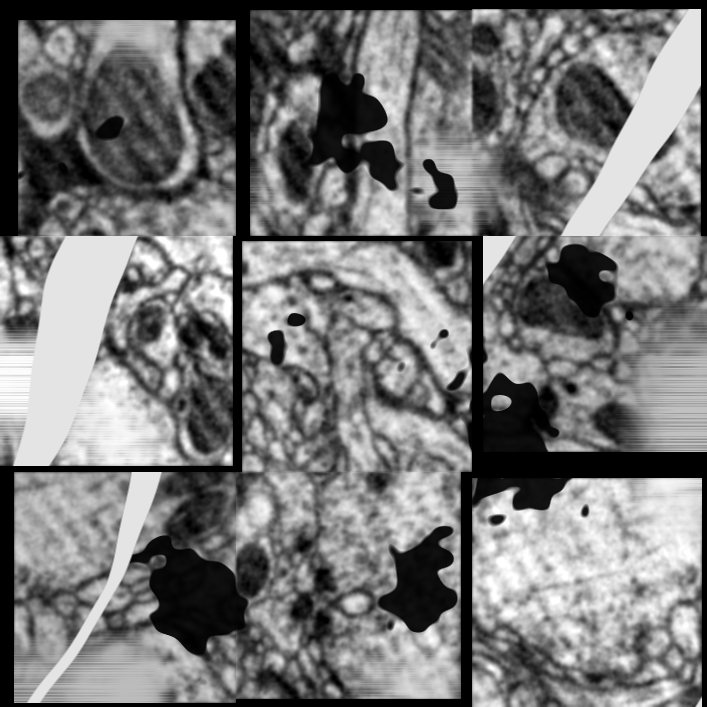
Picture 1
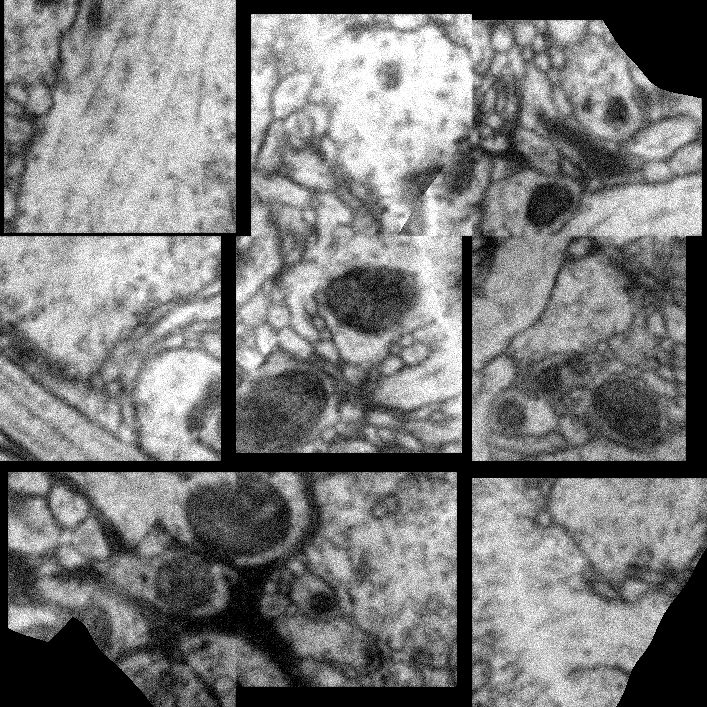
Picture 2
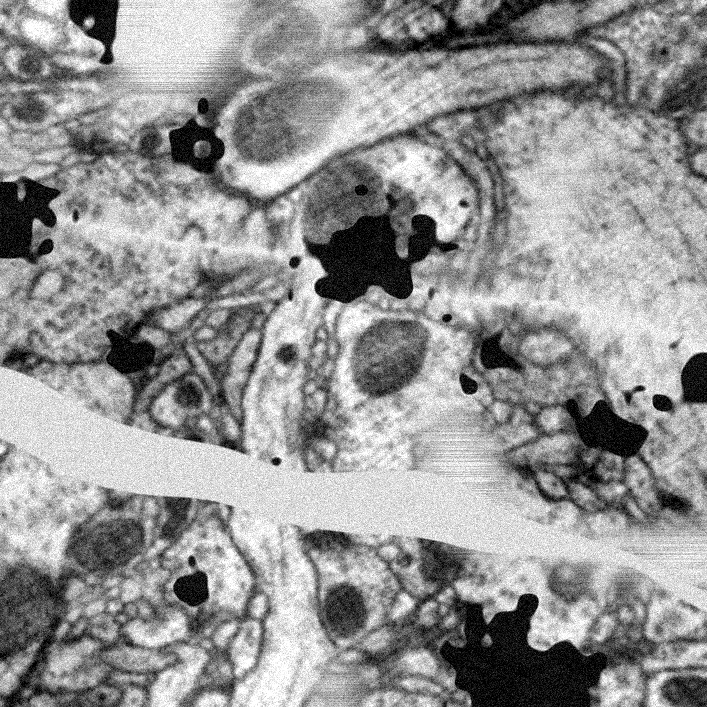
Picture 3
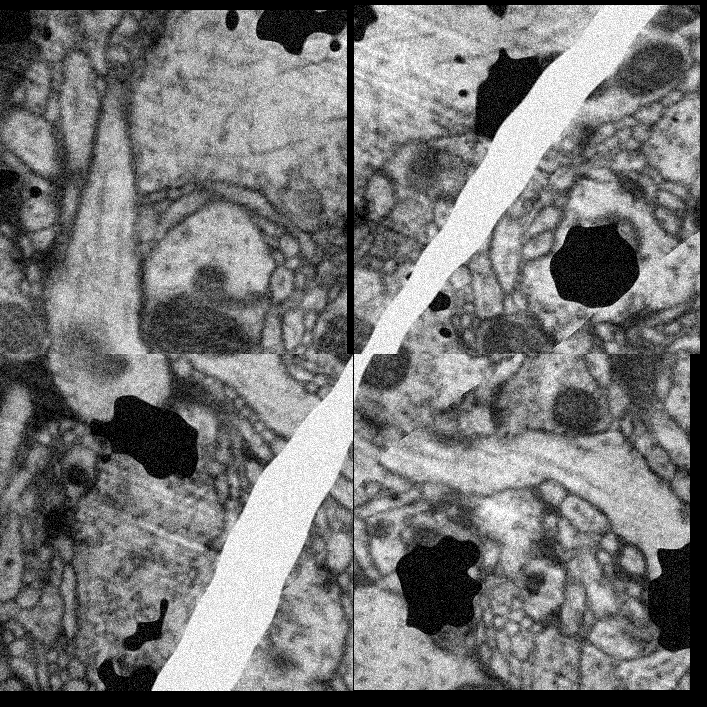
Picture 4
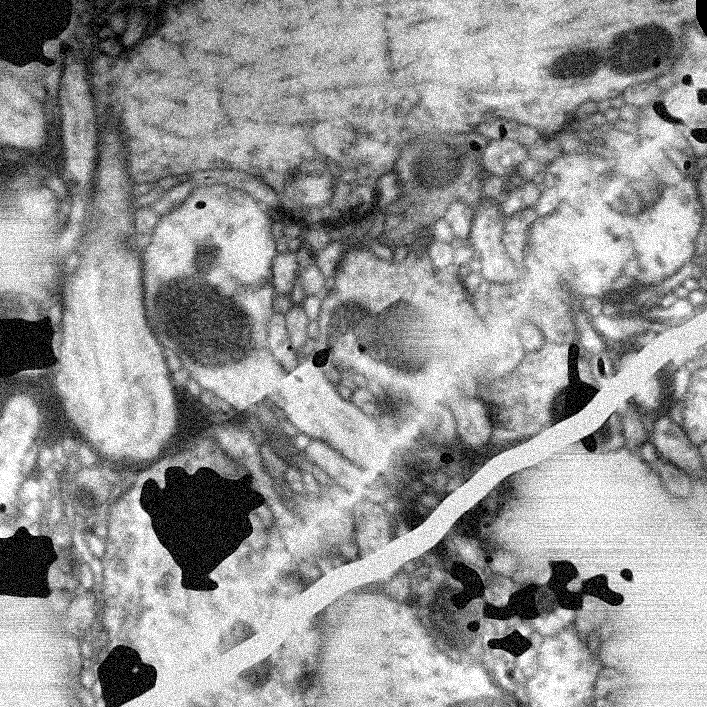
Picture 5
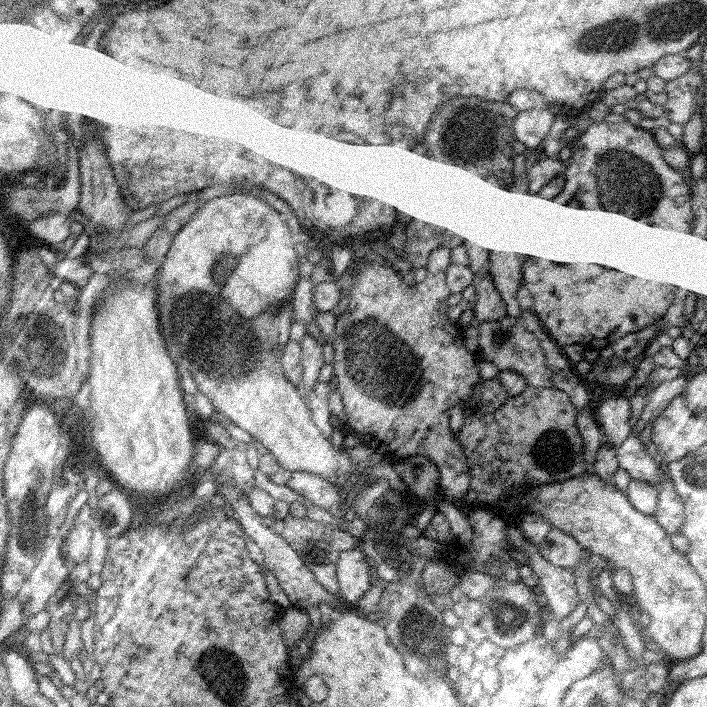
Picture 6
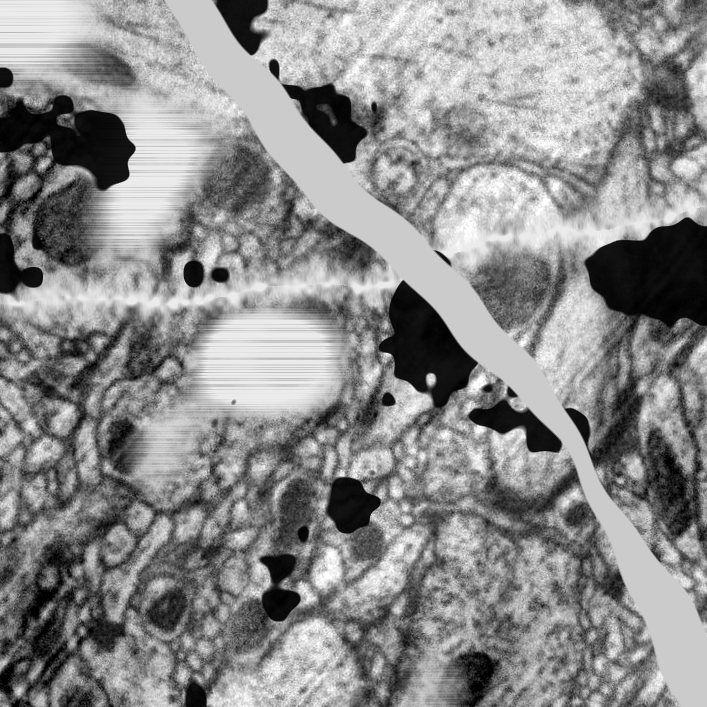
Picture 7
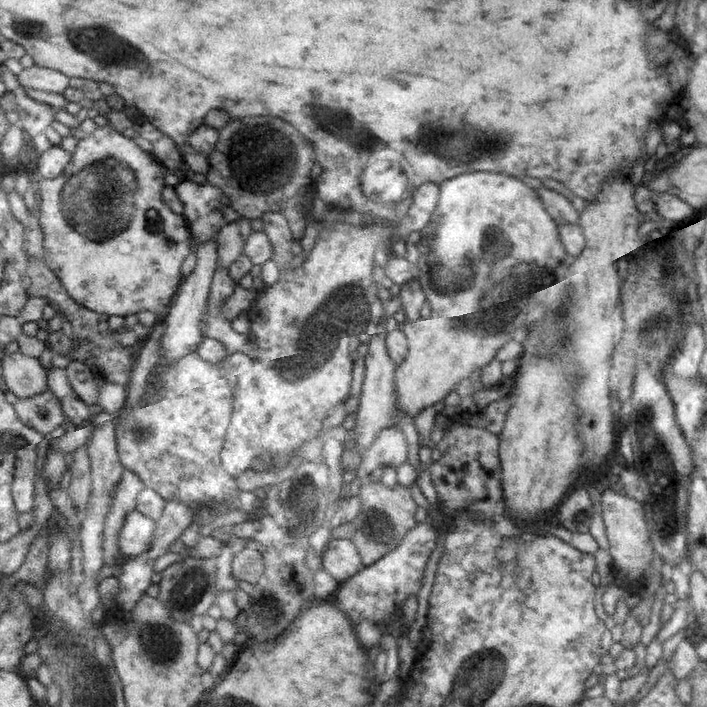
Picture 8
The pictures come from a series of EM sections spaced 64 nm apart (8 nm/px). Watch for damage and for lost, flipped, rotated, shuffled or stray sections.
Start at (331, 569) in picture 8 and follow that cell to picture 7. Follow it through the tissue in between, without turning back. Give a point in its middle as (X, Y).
(326, 569)

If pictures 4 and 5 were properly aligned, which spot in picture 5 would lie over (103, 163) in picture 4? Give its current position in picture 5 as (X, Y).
(107, 148)

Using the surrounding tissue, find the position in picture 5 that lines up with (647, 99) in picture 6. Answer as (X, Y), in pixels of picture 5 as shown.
(621, 127)

